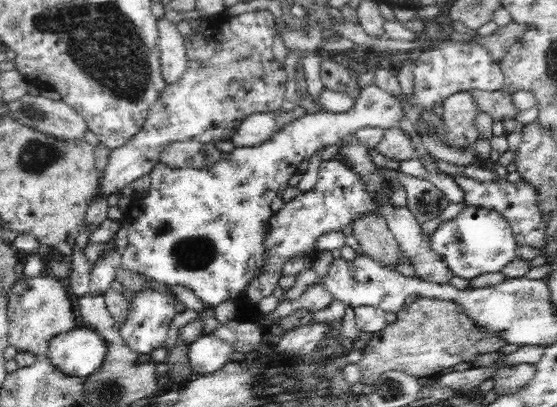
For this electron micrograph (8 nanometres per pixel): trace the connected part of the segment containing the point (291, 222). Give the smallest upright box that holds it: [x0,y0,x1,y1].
[243,159,377,304]

